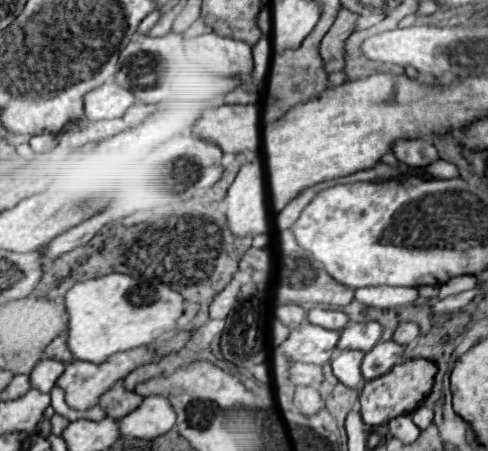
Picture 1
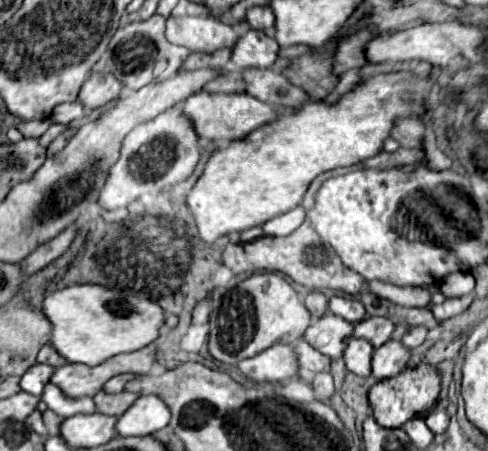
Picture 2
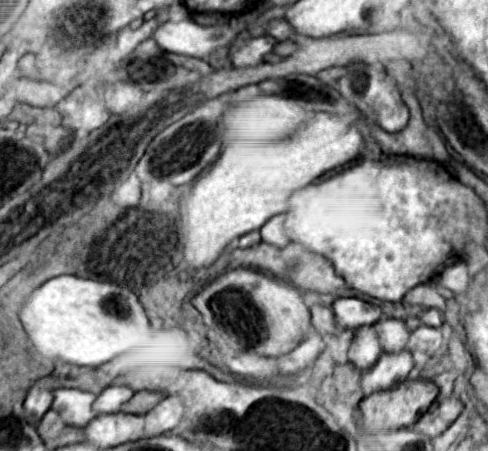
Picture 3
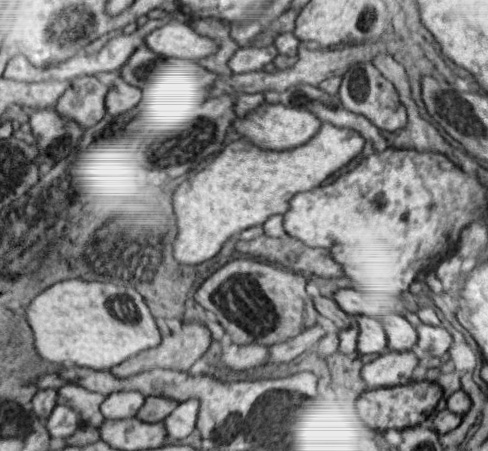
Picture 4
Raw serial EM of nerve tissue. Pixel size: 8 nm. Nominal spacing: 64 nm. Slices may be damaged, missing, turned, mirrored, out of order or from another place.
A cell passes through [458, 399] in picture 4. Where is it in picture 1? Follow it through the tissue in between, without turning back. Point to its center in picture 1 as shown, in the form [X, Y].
[423, 417]

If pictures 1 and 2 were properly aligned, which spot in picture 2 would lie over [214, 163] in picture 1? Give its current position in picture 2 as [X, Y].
[181, 153]

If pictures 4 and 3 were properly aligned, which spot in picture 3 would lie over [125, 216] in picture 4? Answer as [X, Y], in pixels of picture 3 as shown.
[126, 220]

